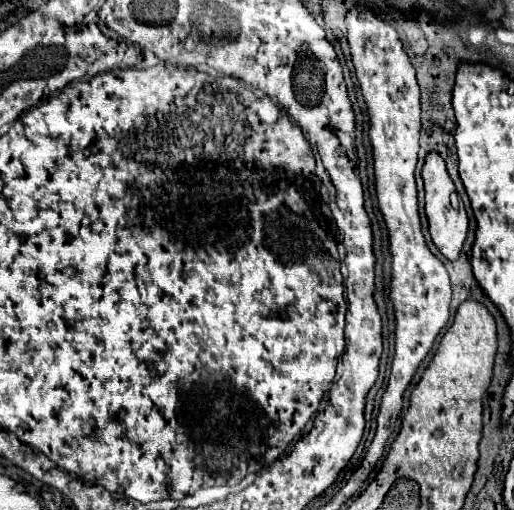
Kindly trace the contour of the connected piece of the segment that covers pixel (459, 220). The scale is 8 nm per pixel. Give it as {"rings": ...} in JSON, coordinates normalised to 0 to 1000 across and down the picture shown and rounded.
{"rings":[[[846,298],[831,302],[819,345],[823,345],[823,357],[827,357],[827,420],[831,420],[831,431],[835,431],[839,471],[870,510],[889,510],[893,494],[897,494],[897,482],[905,475],[905,463],[909,463],[912,431],[909,431],[905,408],[901,408],[901,396],[893,392],[893,384],[885,376],[885,365],[881,365],[877,349],[866,333],[862,310]]]}

